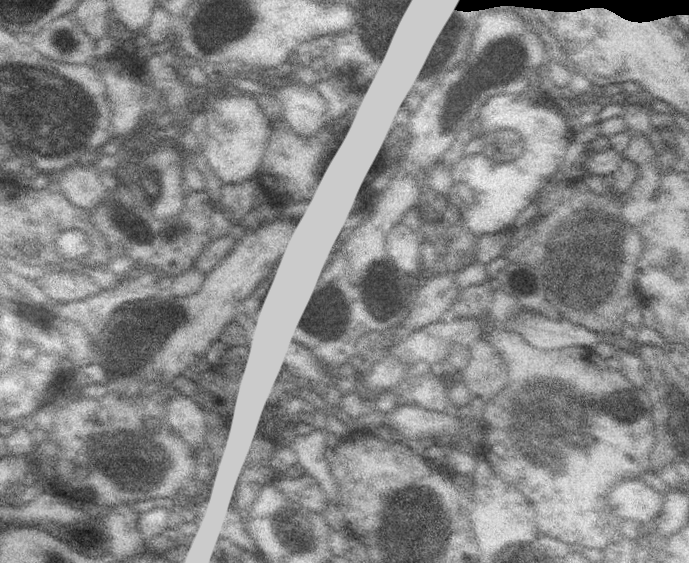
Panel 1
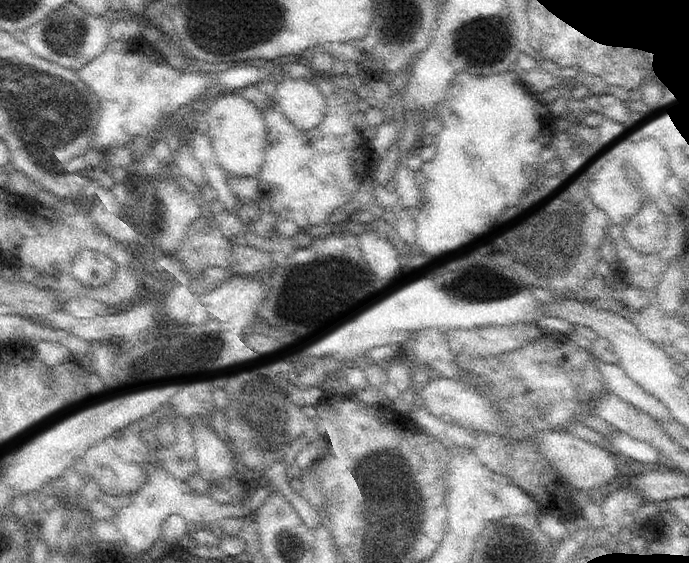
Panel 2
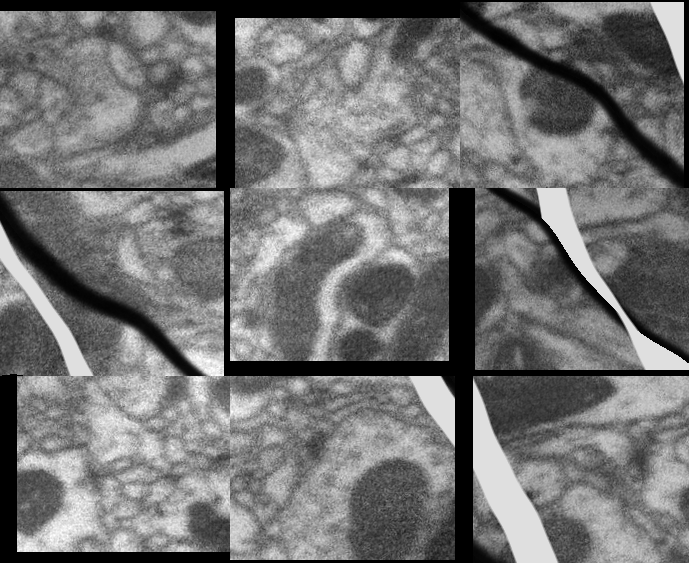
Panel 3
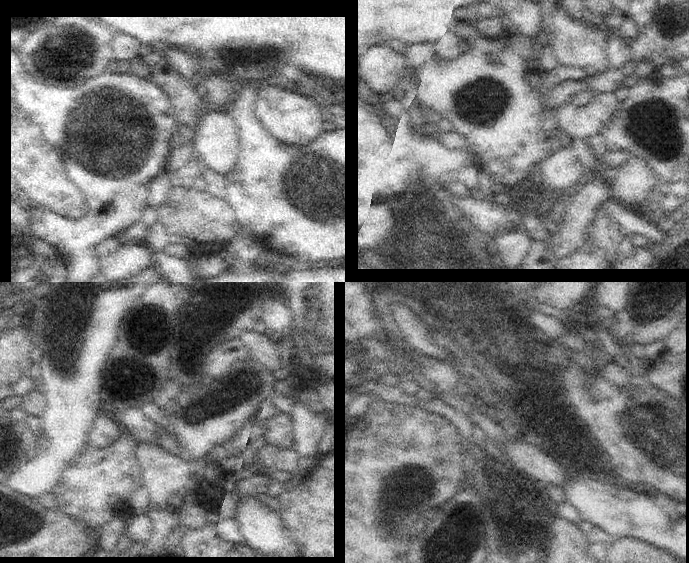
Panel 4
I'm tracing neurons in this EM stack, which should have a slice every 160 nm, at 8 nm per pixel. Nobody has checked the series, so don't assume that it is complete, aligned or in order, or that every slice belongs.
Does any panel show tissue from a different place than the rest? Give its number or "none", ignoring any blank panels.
none

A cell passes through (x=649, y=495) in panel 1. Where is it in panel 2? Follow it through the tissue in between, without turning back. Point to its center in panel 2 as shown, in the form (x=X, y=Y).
(x=585, y=466)

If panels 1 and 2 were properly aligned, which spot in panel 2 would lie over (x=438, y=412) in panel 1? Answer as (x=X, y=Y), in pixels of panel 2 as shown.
(x=411, y=382)

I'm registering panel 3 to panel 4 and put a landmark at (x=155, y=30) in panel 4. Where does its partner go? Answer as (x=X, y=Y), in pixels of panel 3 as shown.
(x=581, y=18)

